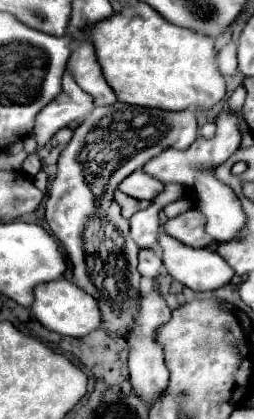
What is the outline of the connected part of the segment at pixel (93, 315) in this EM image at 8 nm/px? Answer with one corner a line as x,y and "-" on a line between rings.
57,279
57,281
43,283
41,287
37,287
35,295
37,295
37,299
31,307
33,315
37,317
37,321
43,327
47,327
59,335
85,337
91,331
99,329
99,325
101,325
101,311
99,311
95,297
89,295
87,291
83,291
77,283
73,283
69,279

